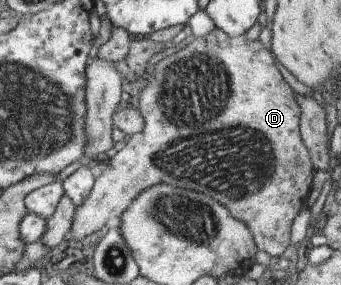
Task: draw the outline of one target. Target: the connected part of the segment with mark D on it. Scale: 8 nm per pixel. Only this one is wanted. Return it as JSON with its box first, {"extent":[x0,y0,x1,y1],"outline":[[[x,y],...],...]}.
{"extent":[68,28,314,268],"outline":[[[215,28],[205,37],[191,37],[185,44],[181,44],[180,49],[176,52],[157,62],[153,71],[152,80],[148,84],[146,84],[147,80],[144,80],[141,84],[139,107],[136,109],[143,119],[143,128],[140,132],[130,135],[124,146],[119,151],[116,151],[114,156],[107,159],[107,164],[101,166],[101,169],[96,173],[89,195],[84,199],[84,202],[81,202],[79,207],[75,208],[68,236],[78,240],[91,232],[103,229],[102,226],[104,224],[108,224],[110,220],[118,218],[144,189],[155,185],[170,185],[179,189],[196,190],[196,192],[208,194],[210,198],[214,198],[216,202],[226,206],[228,212],[232,212],[231,215],[236,217],[236,220],[241,220],[247,224],[257,250],[263,250],[268,256],[272,257],[278,268],[278,258],[284,252],[284,248],[290,243],[289,232],[292,218],[294,218],[298,209],[304,206],[304,200],[309,193],[308,190],[310,190],[314,168],[311,165],[308,151],[301,141],[298,105],[295,100],[292,100],[290,90],[288,90],[286,82],[282,80],[280,72],[276,69],[272,56],[262,47],[258,39],[248,43],[244,35],[230,38],[222,33],[221,30]]]}

